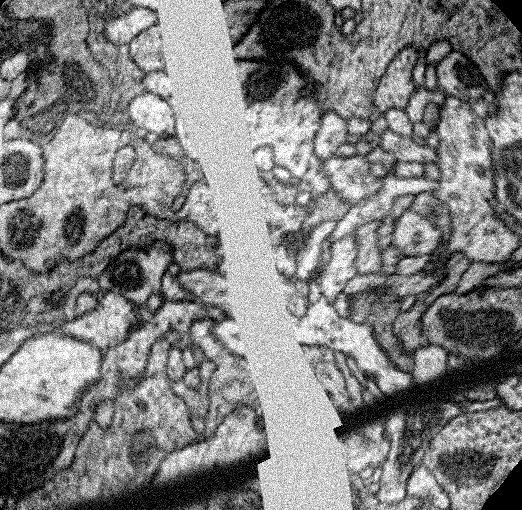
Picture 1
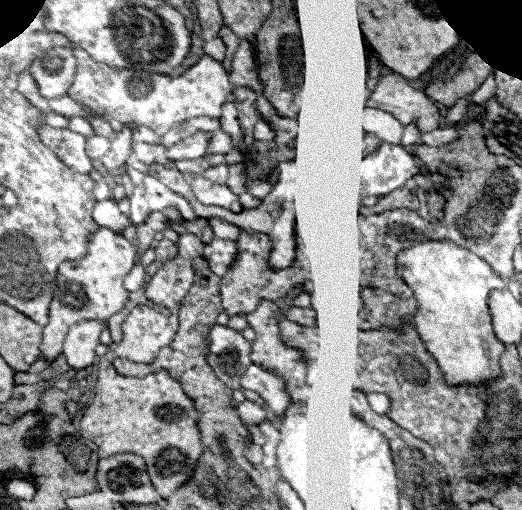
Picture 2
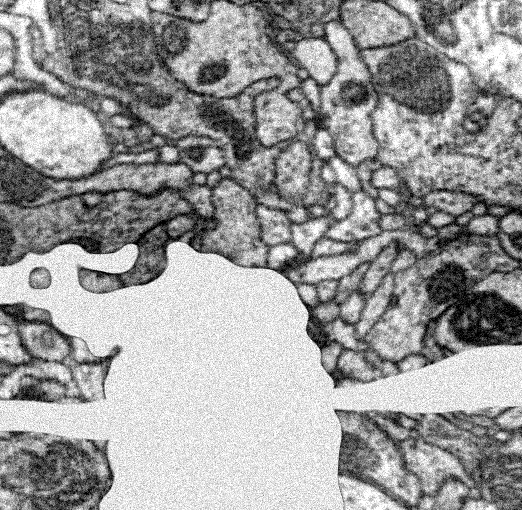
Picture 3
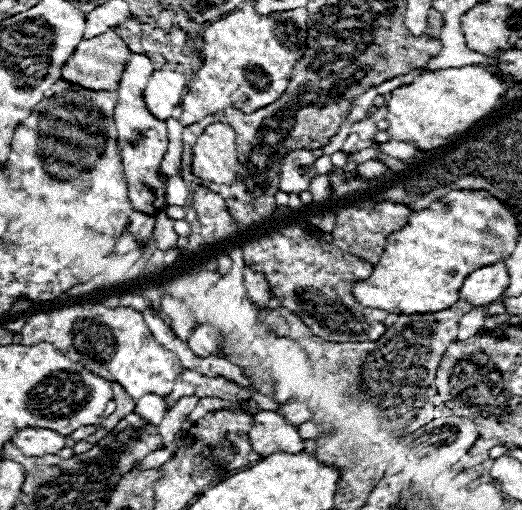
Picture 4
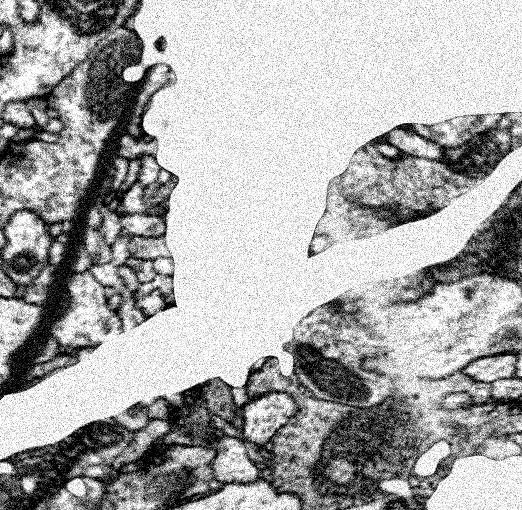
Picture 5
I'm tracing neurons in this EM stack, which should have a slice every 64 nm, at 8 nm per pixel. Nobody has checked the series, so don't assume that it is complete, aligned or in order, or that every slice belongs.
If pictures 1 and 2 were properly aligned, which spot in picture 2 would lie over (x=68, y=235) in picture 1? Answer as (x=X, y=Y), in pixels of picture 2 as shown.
(x=187, y=418)

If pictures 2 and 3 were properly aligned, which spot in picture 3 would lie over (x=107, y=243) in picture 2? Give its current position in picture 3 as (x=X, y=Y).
(x=367, y=157)

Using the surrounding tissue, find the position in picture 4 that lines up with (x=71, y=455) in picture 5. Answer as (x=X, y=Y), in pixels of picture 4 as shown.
(x=115, y=459)

